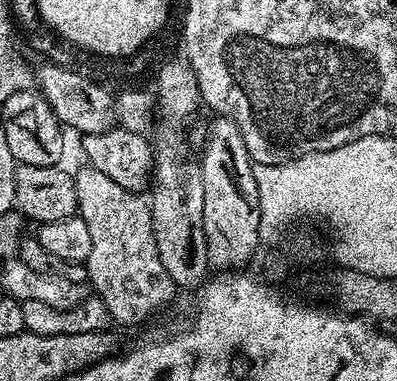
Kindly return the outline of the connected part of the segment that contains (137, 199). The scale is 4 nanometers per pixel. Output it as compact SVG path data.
M83 169L75 171L74 177L78 216L86 220L86 228L90 231L90 256L86 263L88 282L106 308L110 308L110 316L117 327L136 326L157 313L152 306L158 312L163 311L167 302L178 294L170 272L162 265L162 256L158 256L152 207L143 193L122 188L122 184L114 184L110 176L97 170Z

